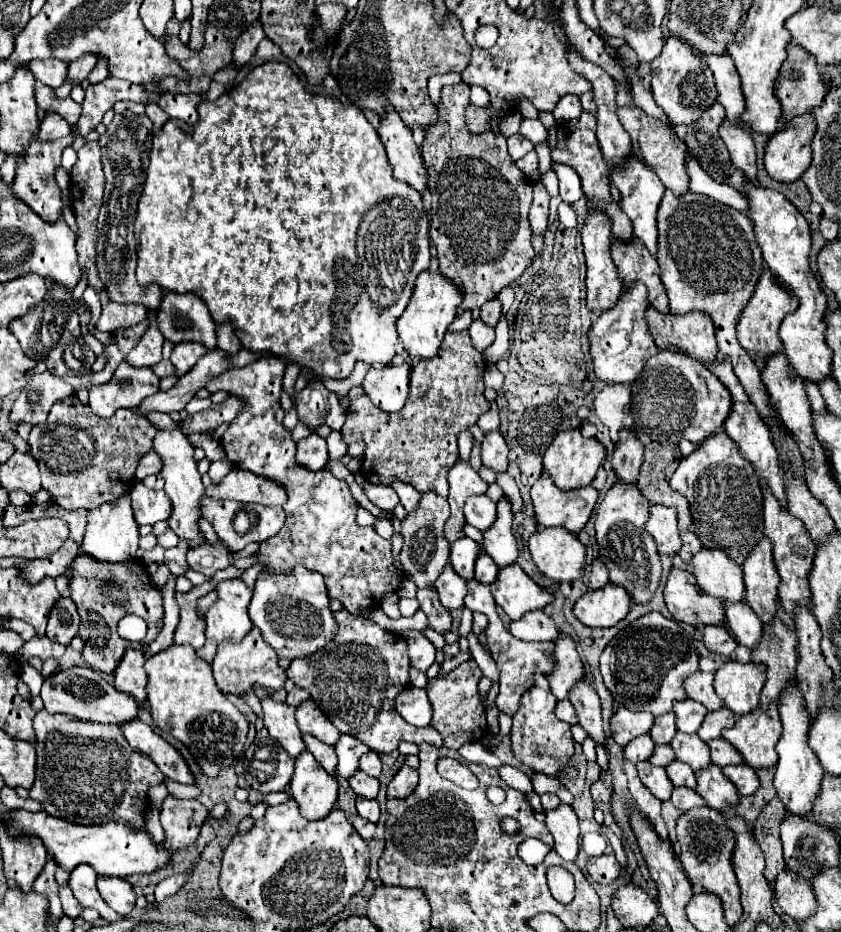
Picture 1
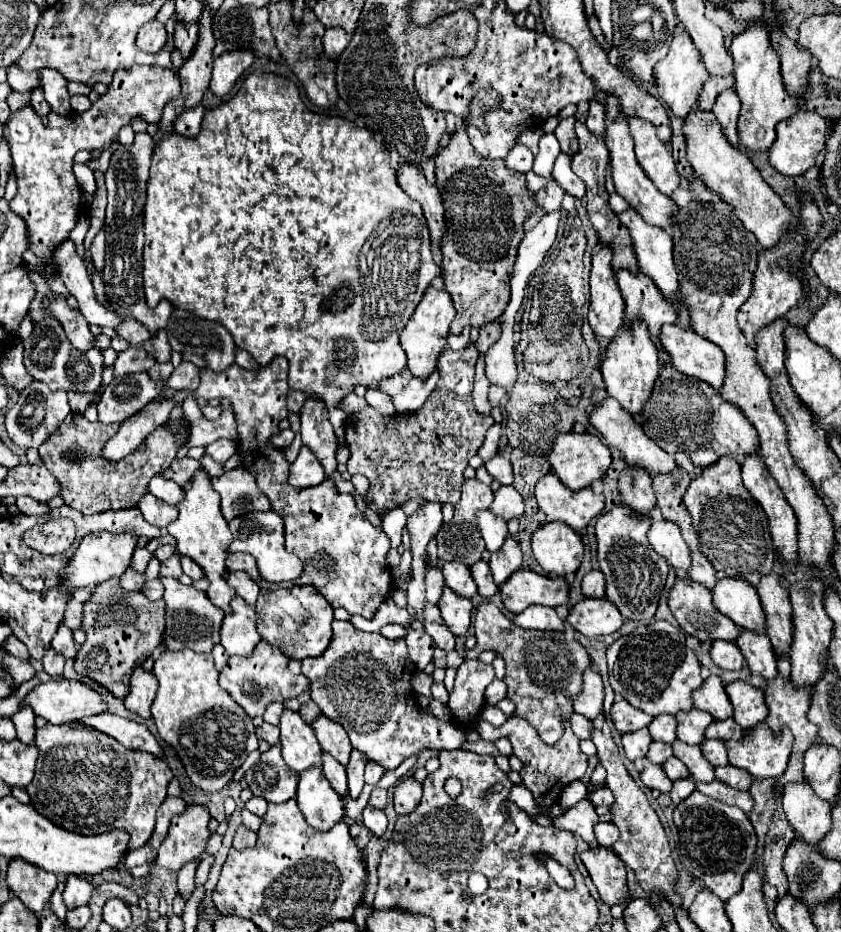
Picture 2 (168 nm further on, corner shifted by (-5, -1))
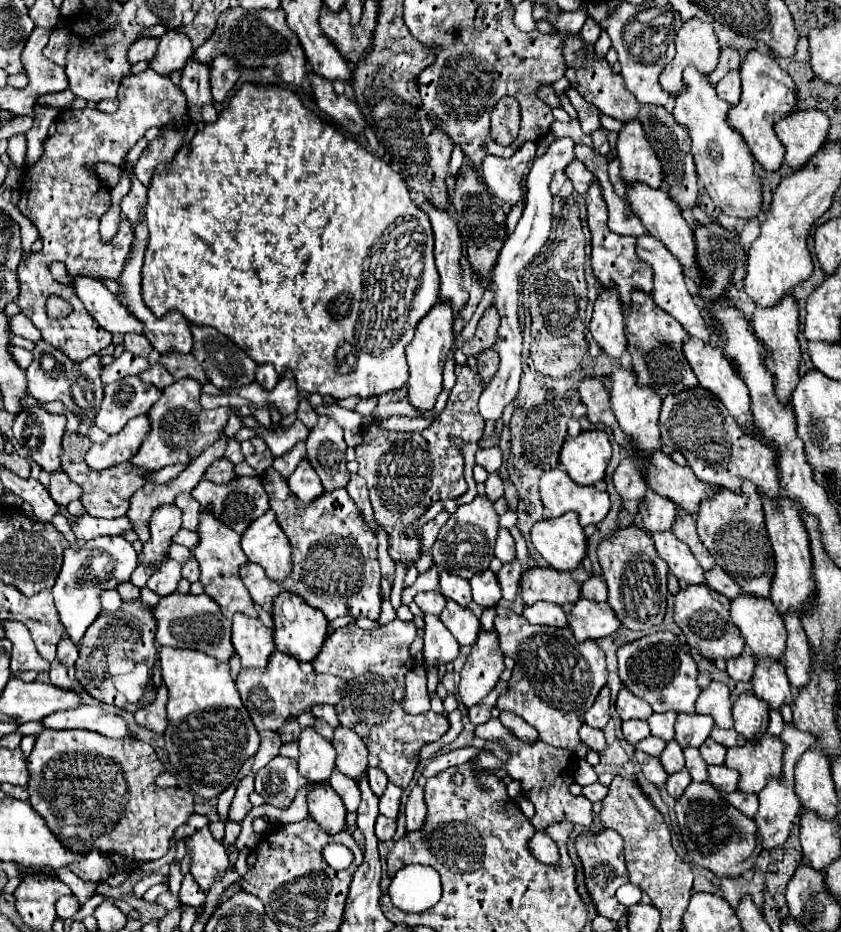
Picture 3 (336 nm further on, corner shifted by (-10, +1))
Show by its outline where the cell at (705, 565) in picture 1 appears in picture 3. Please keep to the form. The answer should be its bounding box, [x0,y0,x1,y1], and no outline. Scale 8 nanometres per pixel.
[731,597,787,659]

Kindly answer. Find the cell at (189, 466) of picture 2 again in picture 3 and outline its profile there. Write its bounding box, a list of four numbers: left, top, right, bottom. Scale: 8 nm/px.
[205,459,237,483]

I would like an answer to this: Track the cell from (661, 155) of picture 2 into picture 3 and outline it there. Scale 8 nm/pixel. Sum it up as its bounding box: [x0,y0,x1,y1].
[617,121,663,189]

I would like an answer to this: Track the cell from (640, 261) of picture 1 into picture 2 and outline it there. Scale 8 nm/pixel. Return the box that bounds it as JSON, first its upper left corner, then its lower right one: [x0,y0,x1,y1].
[616,269,678,349]

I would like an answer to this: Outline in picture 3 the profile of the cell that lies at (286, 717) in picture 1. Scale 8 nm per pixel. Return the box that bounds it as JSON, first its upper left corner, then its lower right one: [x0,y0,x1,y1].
[299,727,335,781]

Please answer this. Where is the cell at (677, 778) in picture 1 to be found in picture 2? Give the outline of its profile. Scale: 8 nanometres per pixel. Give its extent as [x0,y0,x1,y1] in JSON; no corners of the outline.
[664,757,690,781]

